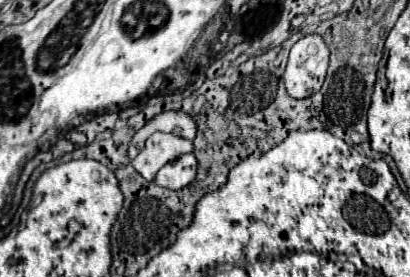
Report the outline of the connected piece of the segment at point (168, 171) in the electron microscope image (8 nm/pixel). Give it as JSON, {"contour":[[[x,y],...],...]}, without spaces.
{"contour":[[[188,153],[188,155],[180,155],[176,161],[164,165],[156,173],[154,183],[176,191],[176,189],[182,189],[188,183],[192,183],[194,175],[196,175],[196,157],[192,153]]]}

